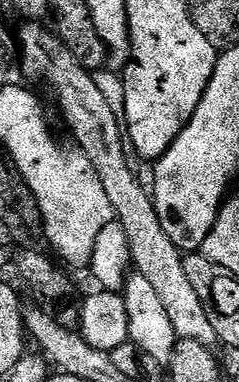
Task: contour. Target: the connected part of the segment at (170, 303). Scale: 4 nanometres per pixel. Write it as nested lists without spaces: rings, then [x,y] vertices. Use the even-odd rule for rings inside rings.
[[[24,23],[20,37],[18,33],[19,68],[21,65],[26,76],[45,81],[56,92],[56,101],[80,143],[79,151],[93,164],[110,199],[115,220],[126,231],[135,272],[141,273],[154,287],[158,299],[162,299],[162,307],[166,307],[166,315],[170,315],[170,323],[174,323],[177,338],[215,346],[218,338],[208,318],[208,308],[204,305],[201,290],[196,289],[186,275],[185,254],[173,243],[170,235],[162,231],[155,200],[145,186],[144,189],[140,186],[128,162],[130,153],[126,148],[126,133],[118,112],[110,107],[105,95],[102,95],[90,69],[84,66],[87,64],[73,55],[51,28],[43,29],[40,25],[43,24]]]

